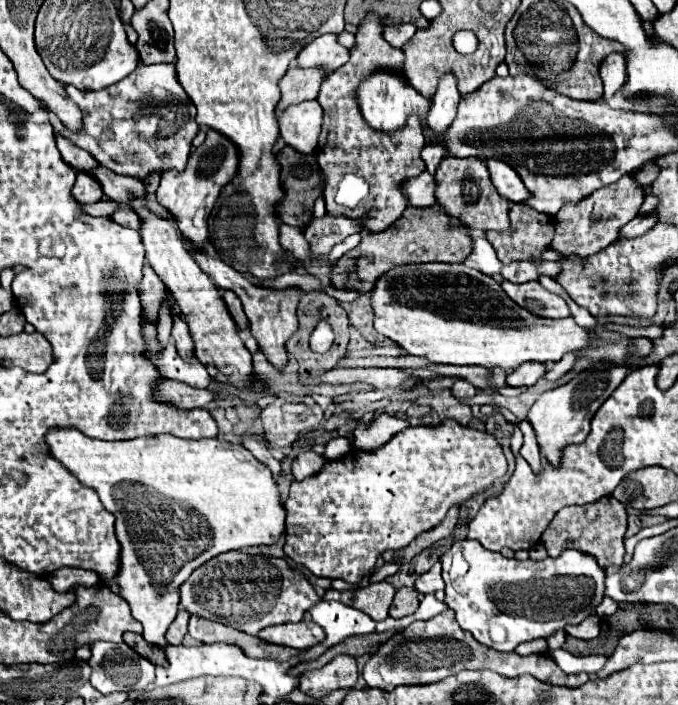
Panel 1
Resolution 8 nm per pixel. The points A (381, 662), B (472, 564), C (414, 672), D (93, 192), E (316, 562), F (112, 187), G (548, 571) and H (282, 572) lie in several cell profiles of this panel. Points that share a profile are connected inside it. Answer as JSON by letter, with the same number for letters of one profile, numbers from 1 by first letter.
{"A":1,"B":2,"C":1,"D":3,"E":4,"F":5,"G":2,"H":6}

